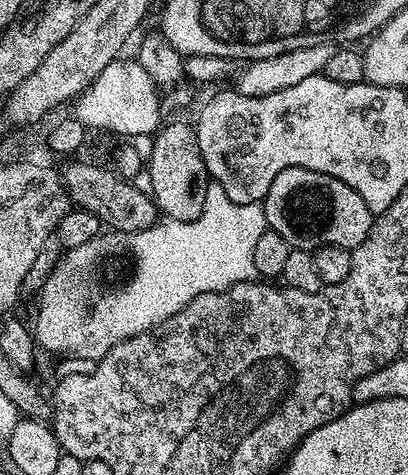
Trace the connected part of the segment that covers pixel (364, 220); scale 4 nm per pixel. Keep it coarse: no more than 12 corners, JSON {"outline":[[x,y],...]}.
{"outline":[[306,167],[264,196],[271,232],[293,249],[356,249],[370,207]]}

